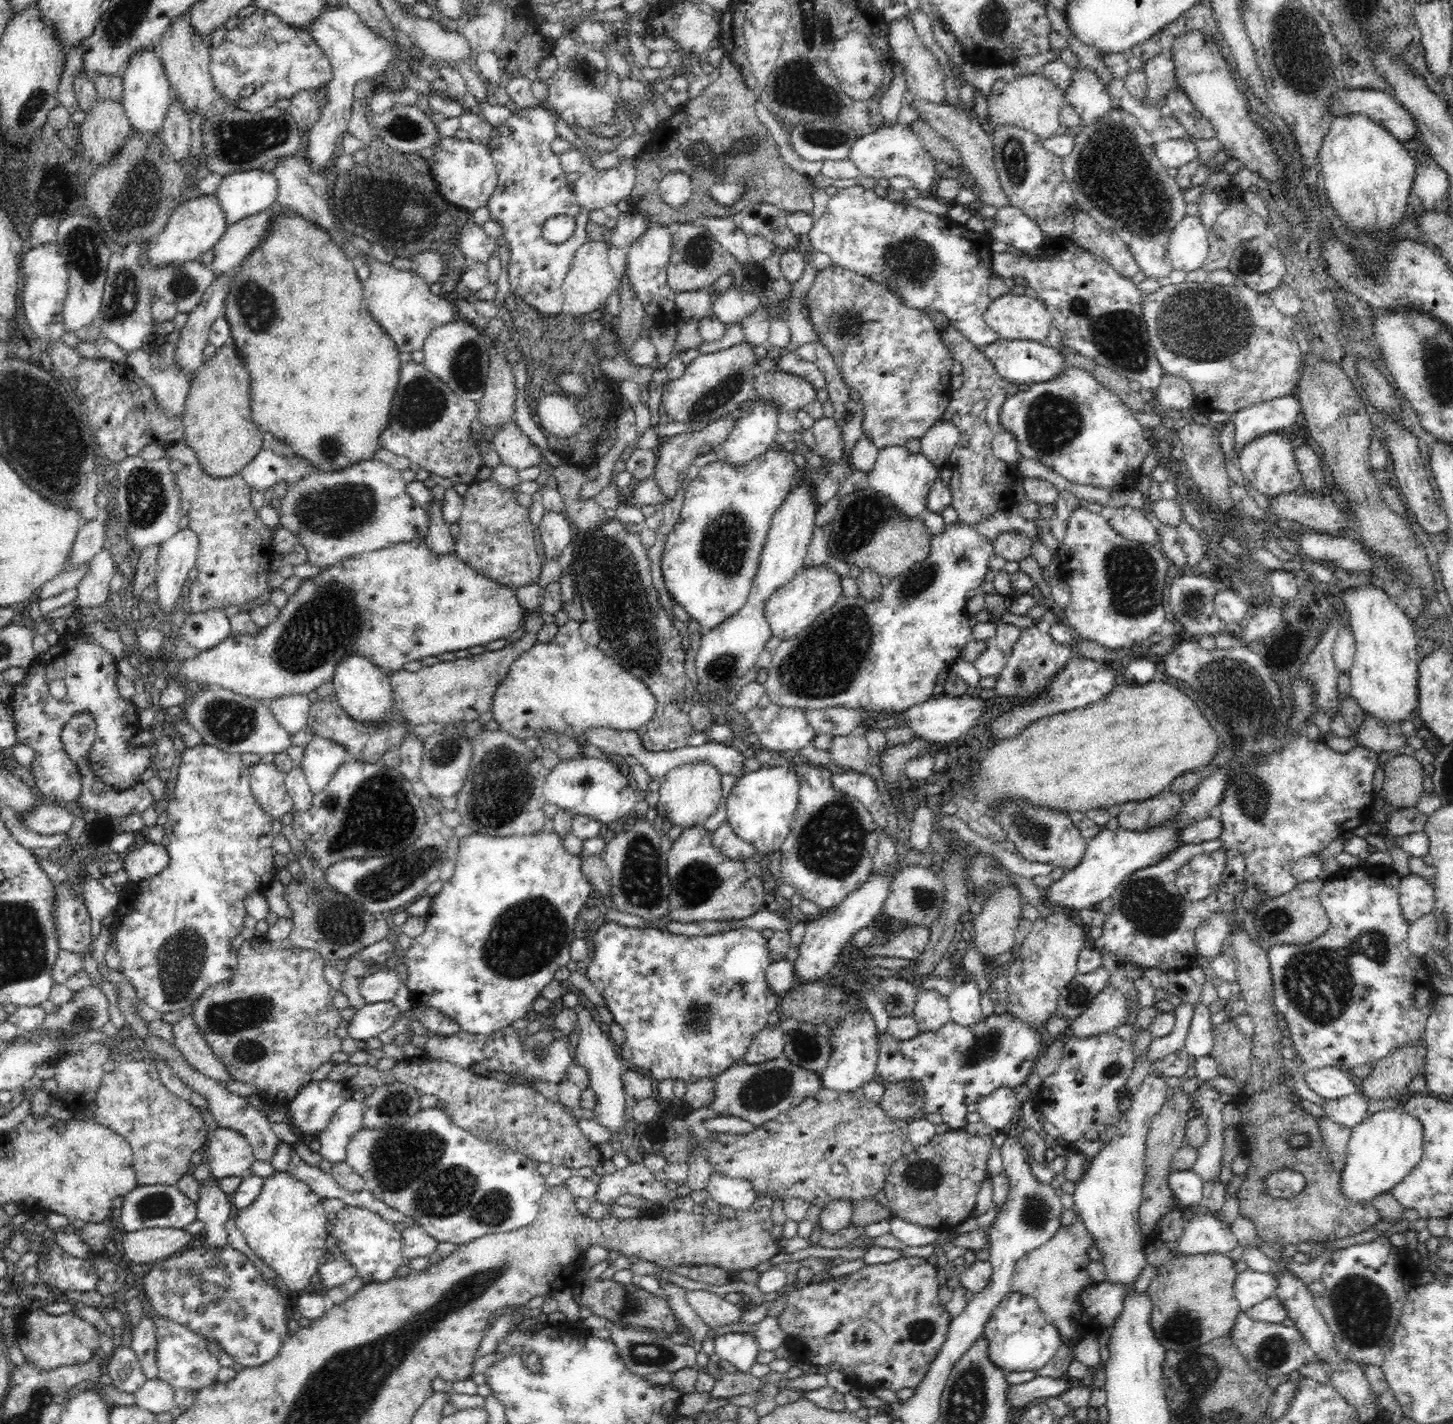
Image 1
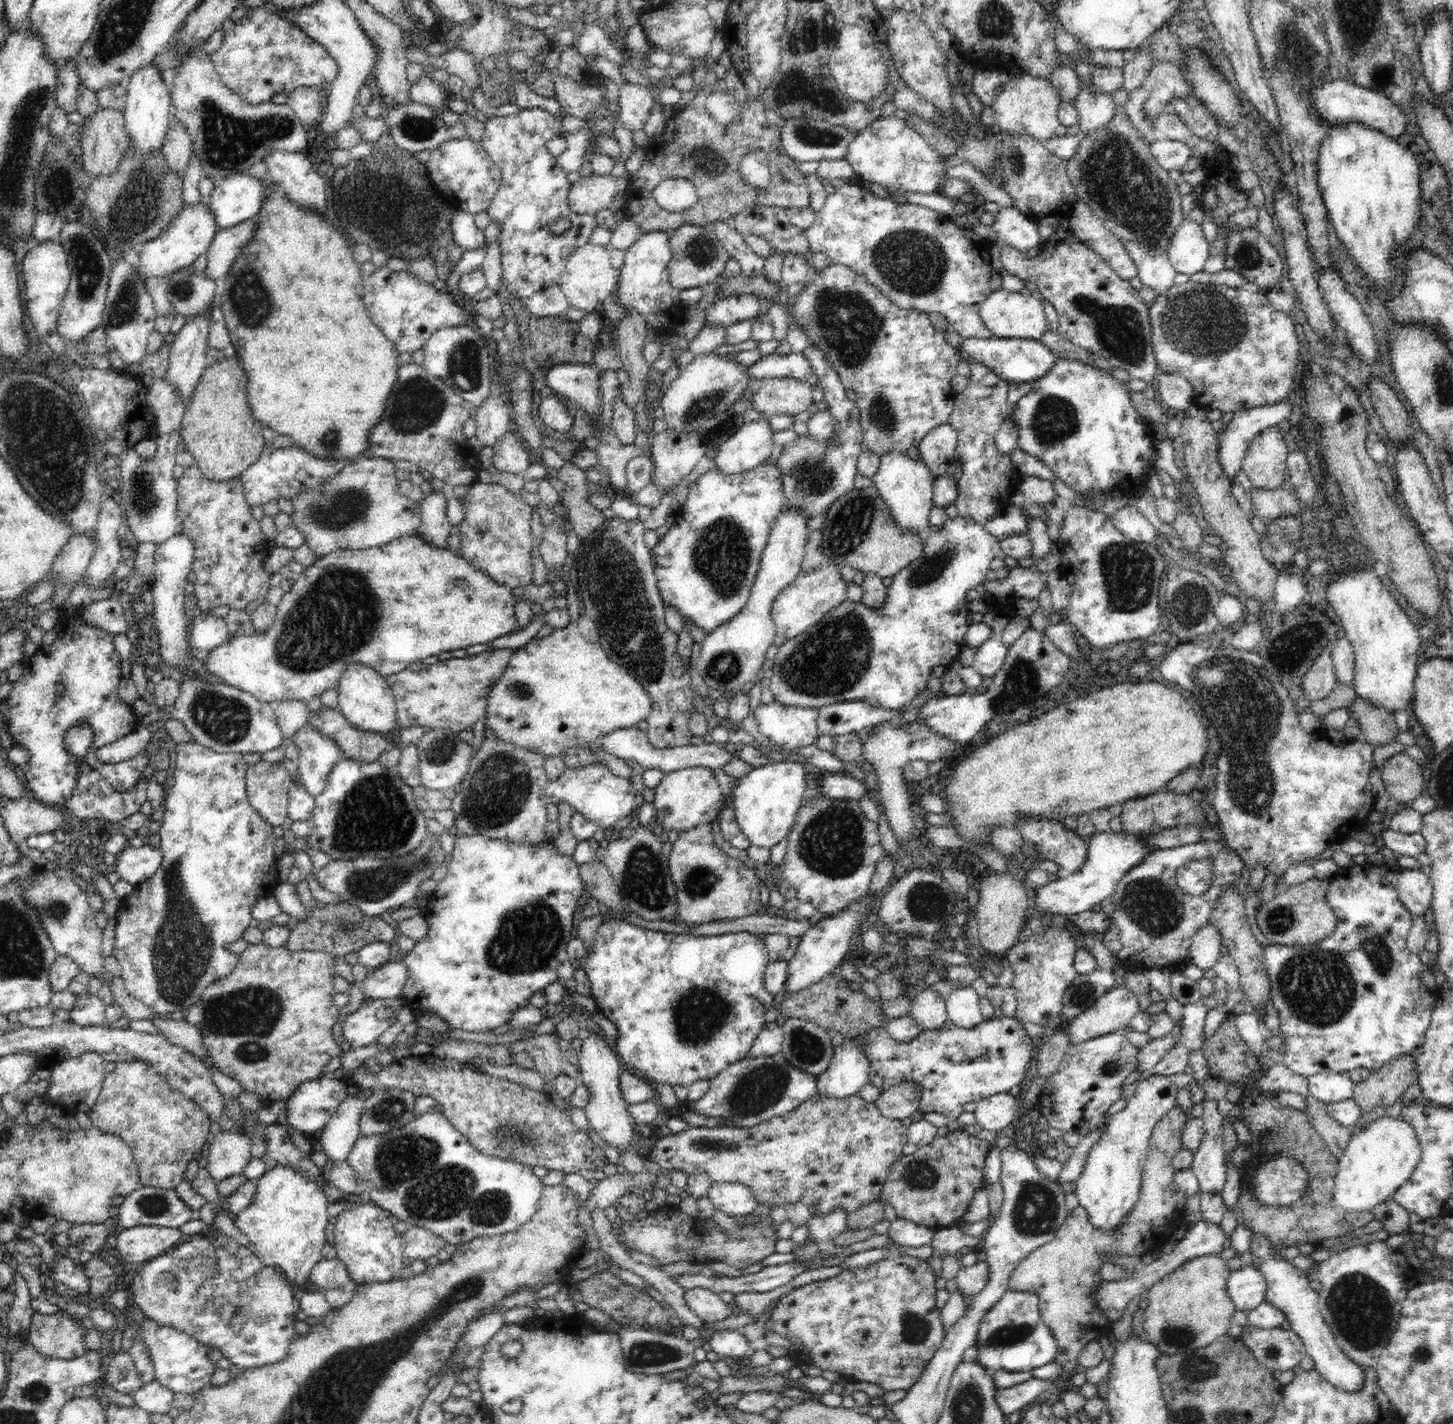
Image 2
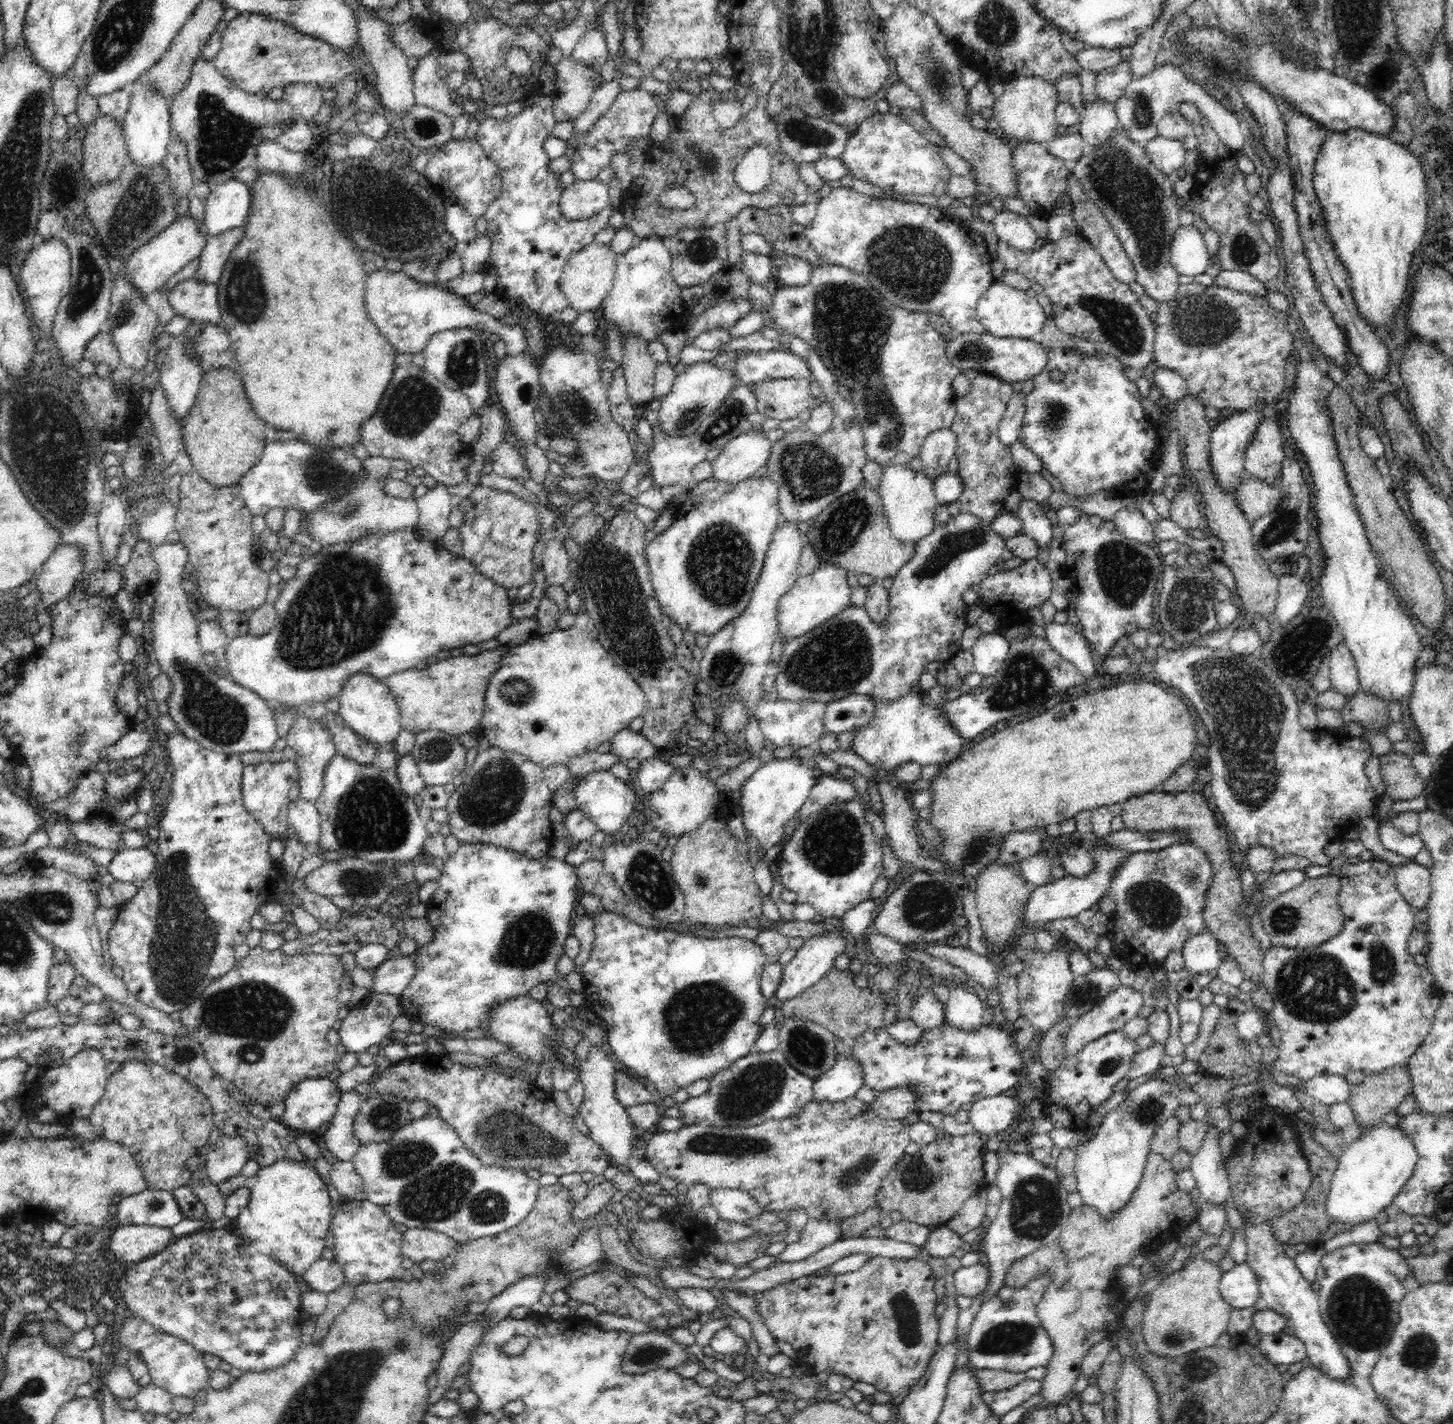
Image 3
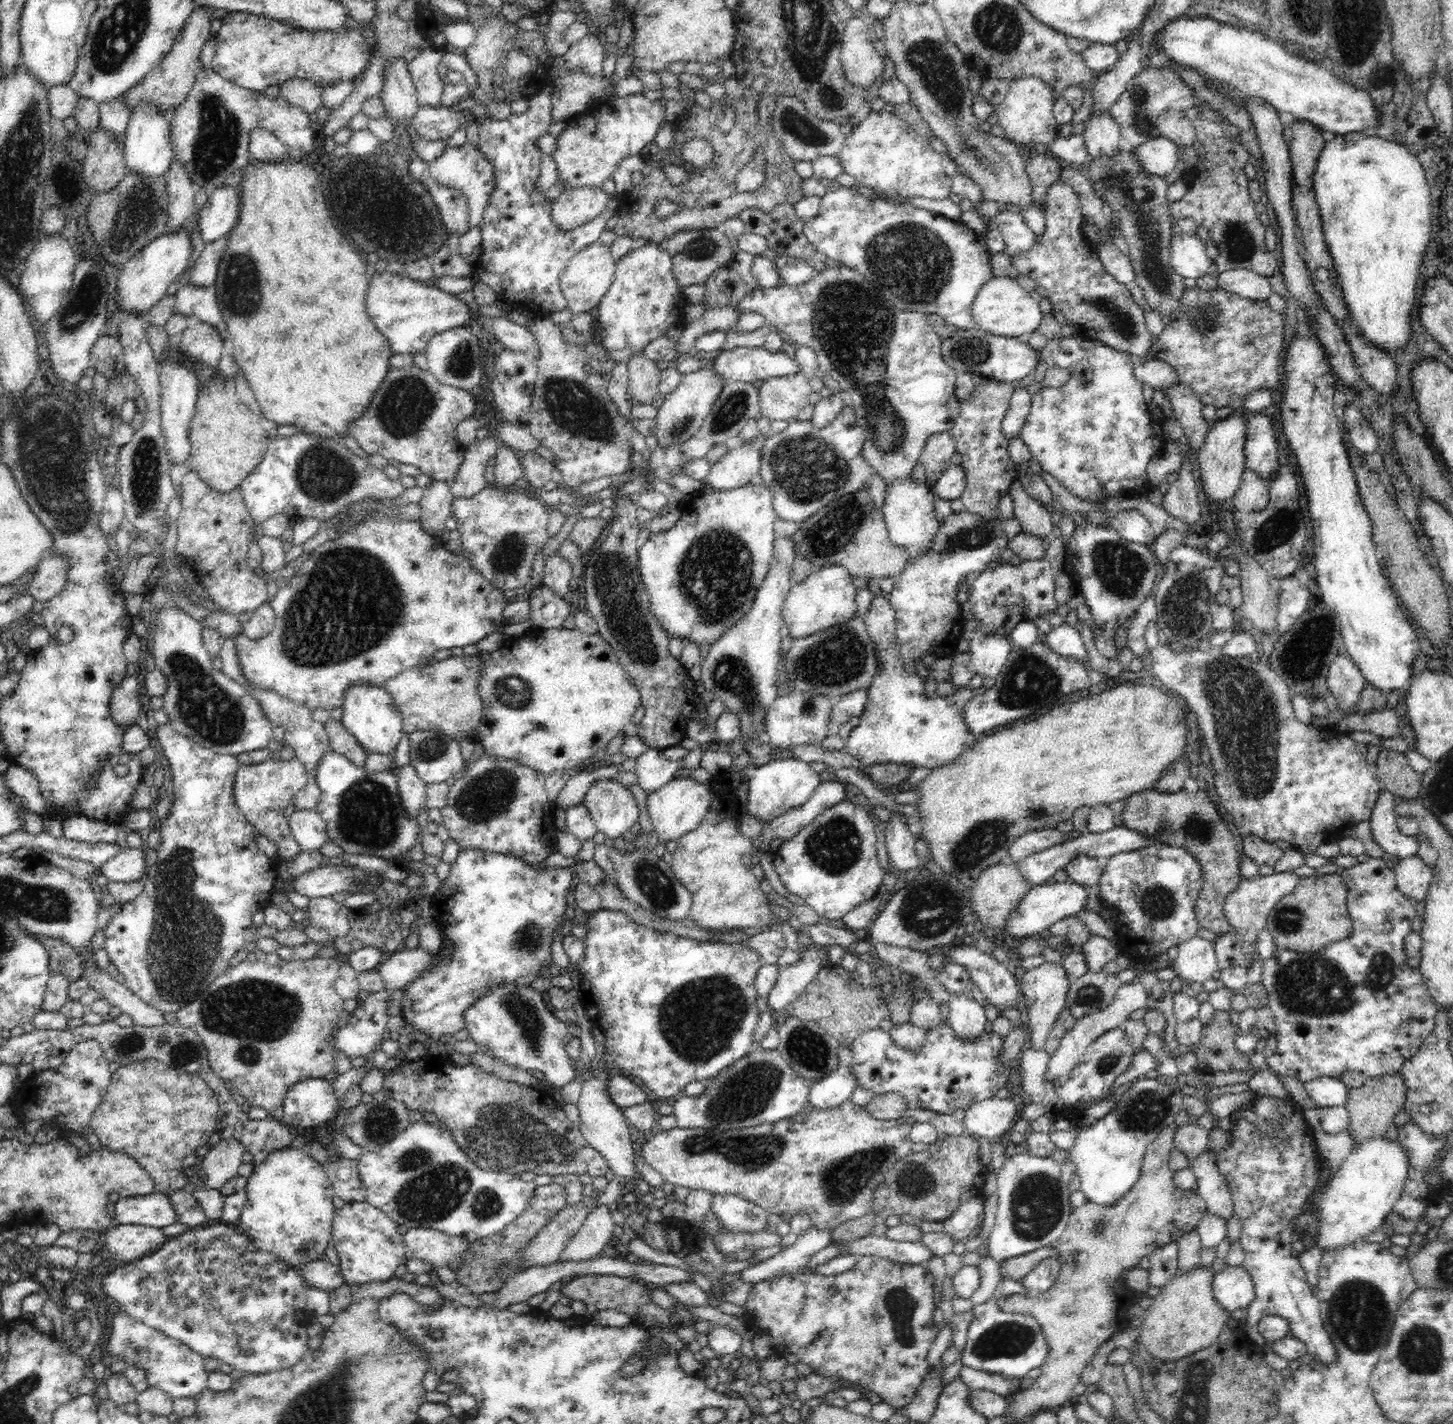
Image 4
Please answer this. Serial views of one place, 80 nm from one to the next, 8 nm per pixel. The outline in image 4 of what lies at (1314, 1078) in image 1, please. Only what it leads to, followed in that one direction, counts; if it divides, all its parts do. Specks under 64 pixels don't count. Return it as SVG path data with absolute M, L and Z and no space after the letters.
M1330 1076L1316 1078L1303 1085L1310 1098L1320 1107L1344 1105L1350 1090L1339 1078Z

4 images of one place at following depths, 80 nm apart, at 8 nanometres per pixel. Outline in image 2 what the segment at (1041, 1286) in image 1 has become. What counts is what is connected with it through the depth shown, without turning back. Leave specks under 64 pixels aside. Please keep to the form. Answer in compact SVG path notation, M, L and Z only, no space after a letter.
M1177 1103L1153 1128L1138 1200L1115 1229L1106 1232L1094 1227L1088 1221L1088 1211L1078 1205L1056 1231L1054 1240L1020 1260L1010 1275L1010 1289L1032 1291L1038 1295L1041 1319L1057 1340L1058 1352L1053 1362L1060 1365L1062 1372L1052 1380L1052 1390L1058 1394L1072 1388L1071 1376L1079 1365L1078 1356L1082 1348L1092 1340L1099 1341L1112 1328L1113 1322L1104 1315L1104 1311L1100 1311L1092 1295L1104 1281L1098 1268L1108 1262L1110 1256L1142 1256L1146 1252L1157 1251L1171 1238L1168 1226L1174 1227L1183 1221L1187 1198L1174 1183L1177 1171L1172 1160L1183 1148L1181 1134L1189 1116L1190 1113Z

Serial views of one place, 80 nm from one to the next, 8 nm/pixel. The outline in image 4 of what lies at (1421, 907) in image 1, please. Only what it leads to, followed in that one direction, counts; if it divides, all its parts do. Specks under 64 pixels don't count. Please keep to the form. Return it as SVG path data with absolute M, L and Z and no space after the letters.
M1417 854L1399 859L1392 865L1397 888L1416 905L1425 900L1433 878L1433 870Z

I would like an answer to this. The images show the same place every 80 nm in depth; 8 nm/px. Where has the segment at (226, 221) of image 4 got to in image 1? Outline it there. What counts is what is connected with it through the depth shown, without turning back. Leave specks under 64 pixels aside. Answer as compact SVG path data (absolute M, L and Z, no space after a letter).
M254 169L225 175L221 184L217 186L215 195L229 225L268 208L275 207L276 189L277 180L273 171L265 172Z

